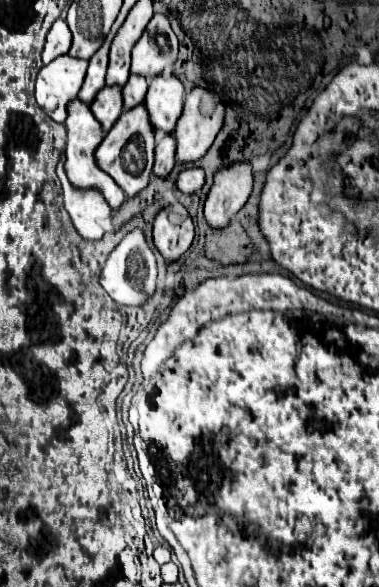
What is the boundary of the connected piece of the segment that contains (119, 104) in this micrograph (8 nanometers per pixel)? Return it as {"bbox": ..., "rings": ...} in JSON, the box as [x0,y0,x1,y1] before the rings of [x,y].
{"bbox":[90,86,124,132],"rings":[[[104,86],[96,94],[96,100],[92,102],[90,108],[92,108],[92,114],[98,118],[98,122],[104,126],[104,132],[108,132],[124,110],[122,86]]]}

